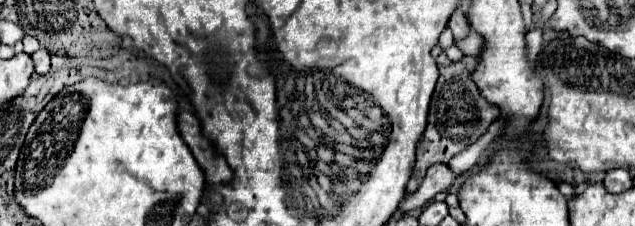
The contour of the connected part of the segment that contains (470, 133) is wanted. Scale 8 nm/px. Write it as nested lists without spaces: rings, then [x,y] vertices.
[[[435,46],[431,50],[431,54],[439,66],[439,82],[437,82],[437,88],[431,98],[425,134],[423,134],[421,142],[417,144],[417,164],[415,164],[411,180],[407,182],[407,192],[415,192],[419,188],[429,166],[449,162],[455,154],[459,154],[461,150],[465,150],[473,142],[477,142],[487,132],[491,122],[495,122],[495,118],[499,116],[499,108],[491,106],[479,94],[475,82],[471,80],[471,72],[477,66],[477,58],[463,56],[459,62],[451,62],[439,46]]]

